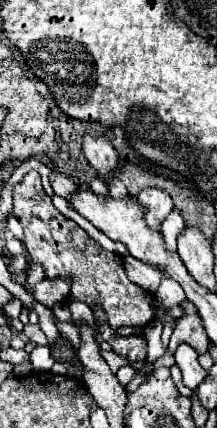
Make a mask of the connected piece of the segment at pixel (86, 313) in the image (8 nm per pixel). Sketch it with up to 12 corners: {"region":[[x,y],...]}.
{"region":[[71,300],[73,322],[85,320],[93,326],[93,312],[85,302]]}

